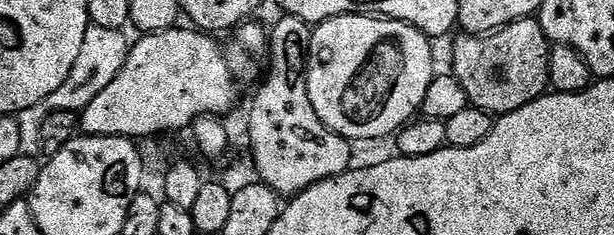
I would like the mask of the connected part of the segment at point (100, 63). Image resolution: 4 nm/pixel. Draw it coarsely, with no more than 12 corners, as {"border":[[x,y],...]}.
{"border":[[89,24],[62,88],[19,114],[21,155],[51,114],[84,111],[122,72],[124,30]]}

